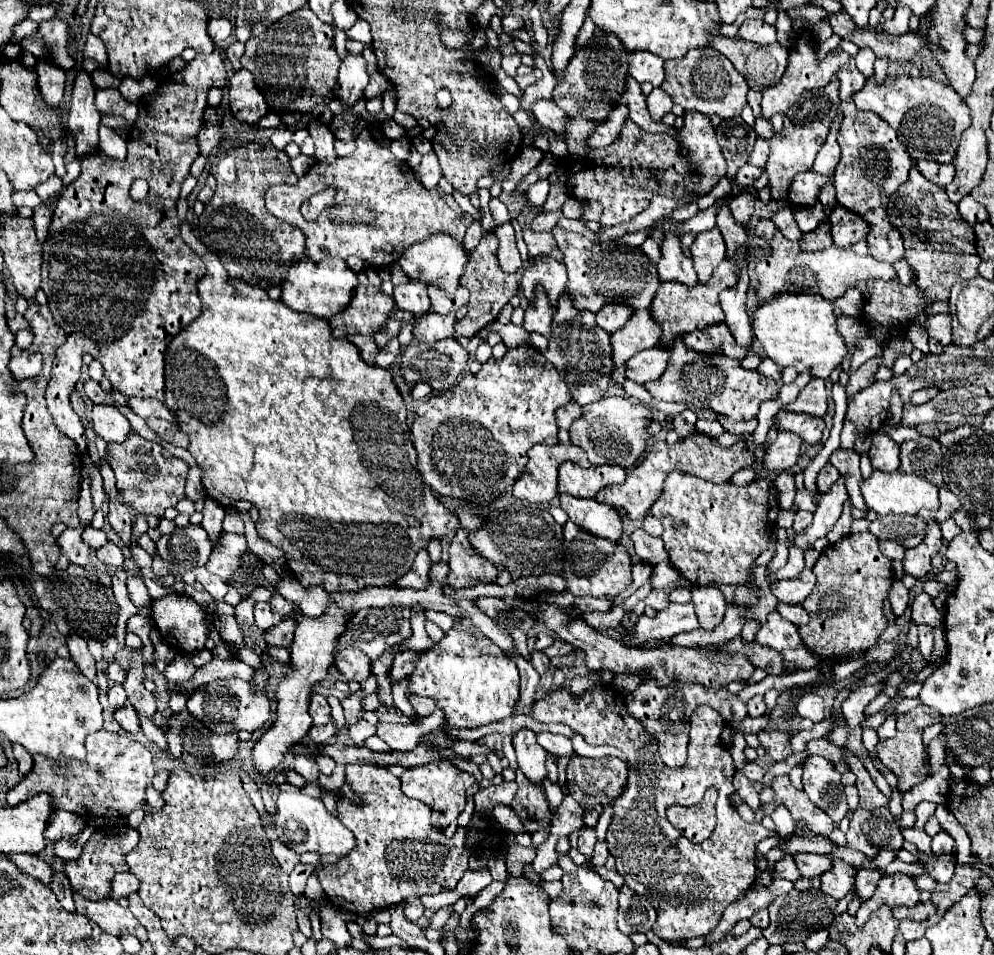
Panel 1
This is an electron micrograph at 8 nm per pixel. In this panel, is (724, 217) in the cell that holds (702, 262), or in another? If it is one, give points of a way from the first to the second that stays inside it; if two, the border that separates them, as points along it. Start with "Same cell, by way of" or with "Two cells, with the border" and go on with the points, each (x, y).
Two cells, with the border (716, 227), (721, 231), (722, 237), (724, 238), (726, 244), (726, 259)

